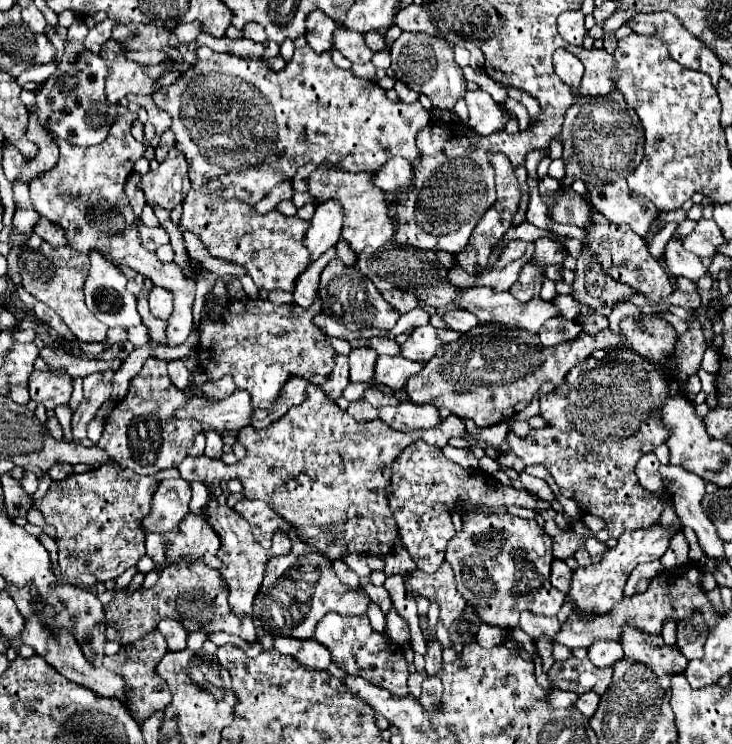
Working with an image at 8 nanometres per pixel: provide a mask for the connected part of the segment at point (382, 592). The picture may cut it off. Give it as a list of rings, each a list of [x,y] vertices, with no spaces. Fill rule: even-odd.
[[[369,583],[369,585],[365,585],[363,591],[371,597],[373,603],[379,605],[379,609],[383,611],[383,615],[387,615],[391,611],[391,607],[393,607],[391,605],[391,595],[389,595],[389,591],[385,587],[375,587],[373,583]]]

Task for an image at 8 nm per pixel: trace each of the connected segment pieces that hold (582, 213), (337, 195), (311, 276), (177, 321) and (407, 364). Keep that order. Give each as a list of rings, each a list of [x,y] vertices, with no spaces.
[[[567,191],[567,193],[553,193],[549,197],[543,199],[553,215],[553,219],[557,223],[563,225],[575,225],[581,229],[589,229],[593,227],[591,215],[593,215],[593,207],[587,201],[585,195],[577,195],[575,191]]]
[[[317,167],[317,171],[313,171],[307,179],[307,193],[319,201],[325,203],[329,199],[337,199],[345,211],[345,219],[343,219],[343,233],[341,237],[349,243],[349,247],[355,253],[361,253],[365,247],[381,247],[383,243],[391,241],[395,227],[393,221],[389,217],[387,211],[387,203],[385,203],[385,193],[381,189],[377,189],[371,181],[369,181],[367,171],[363,173],[347,173],[341,169],[333,169],[333,167]]]
[[[335,247],[329,249],[327,253],[323,253],[313,265],[309,265],[309,269],[305,269],[299,277],[297,277],[297,287],[293,289],[293,301],[301,307],[309,307],[313,303],[313,297],[317,295],[317,285],[319,285],[319,275],[325,269],[325,265],[335,259]]]
[[[137,113],[119,115],[107,139],[97,147],[83,148],[57,139],[59,161],[53,171],[47,171],[41,177],[33,179],[29,187],[31,201],[41,217],[51,219],[65,231],[73,249],[89,253],[91,247],[97,247],[113,265],[127,265],[151,279],[153,285],[167,287],[175,295],[175,309],[167,321],[167,347],[179,347],[191,335],[195,283],[187,279],[175,263],[161,263],[155,253],[141,247],[135,215],[123,193],[125,179],[131,175],[135,161],[145,155],[145,145],[135,141],[131,135],[131,125],[135,119]]]
[[[401,355],[379,357],[379,361],[375,365],[375,381],[387,385],[393,391],[397,391],[397,389],[403,389],[403,383],[409,377],[417,375],[423,367],[425,367],[425,363],[409,361],[409,359],[401,357]]]

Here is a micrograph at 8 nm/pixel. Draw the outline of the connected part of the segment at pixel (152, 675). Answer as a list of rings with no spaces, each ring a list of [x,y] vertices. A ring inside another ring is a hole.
[[[155,629],[151,631],[149,635],[137,639],[135,643],[129,643],[129,645],[123,645],[121,651],[113,657],[105,657],[103,659],[103,665],[115,673],[121,673],[123,679],[127,681],[127,685],[131,687],[129,689],[129,703],[131,703],[131,715],[143,723],[151,713],[159,711],[159,709],[165,709],[171,701],[171,691],[165,683],[165,679],[161,679],[155,671],[157,663],[163,659],[163,655],[167,653],[167,643],[165,643],[165,637]]]

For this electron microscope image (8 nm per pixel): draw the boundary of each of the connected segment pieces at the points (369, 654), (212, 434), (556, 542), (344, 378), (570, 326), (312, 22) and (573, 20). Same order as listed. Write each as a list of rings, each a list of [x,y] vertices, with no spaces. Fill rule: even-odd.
[[[329,613],[321,619],[321,623],[317,623],[315,639],[329,649],[333,663],[337,667],[341,667],[345,673],[361,675],[369,683],[373,683],[377,687],[383,687],[397,697],[409,695],[409,689],[407,689],[409,669],[407,669],[407,661],[403,657],[403,649],[399,645],[395,645],[393,641],[389,641],[387,637],[379,635],[371,627],[367,615],[341,617],[337,613]],[[387,645],[391,645],[391,647],[387,647]]]
[[[205,431],[205,437],[207,437],[207,445],[205,445],[205,455],[211,457],[211,459],[221,459],[223,451],[223,441],[221,441],[221,435],[217,431]]]
[[[545,523],[545,531],[553,539],[553,555],[555,559],[567,559],[573,557],[573,531],[561,531],[559,527]]]
[[[337,355],[335,357],[335,369],[331,371],[331,375],[327,377],[327,381],[321,385],[325,387],[325,395],[329,395],[329,399],[337,401],[345,387],[349,385],[349,365],[347,365],[347,357]]]
[[[553,317],[549,319],[539,333],[539,339],[545,347],[559,345],[563,341],[571,341],[581,333],[581,325],[577,321],[567,321],[563,317]]]
[[[311,11],[307,17],[307,43],[315,53],[327,53],[333,49],[333,31],[337,23],[329,19],[323,11]]]
[[[565,11],[557,19],[561,37],[571,45],[583,45],[583,39],[587,35],[587,29],[583,27],[583,23],[585,23],[585,15],[581,11]]]

